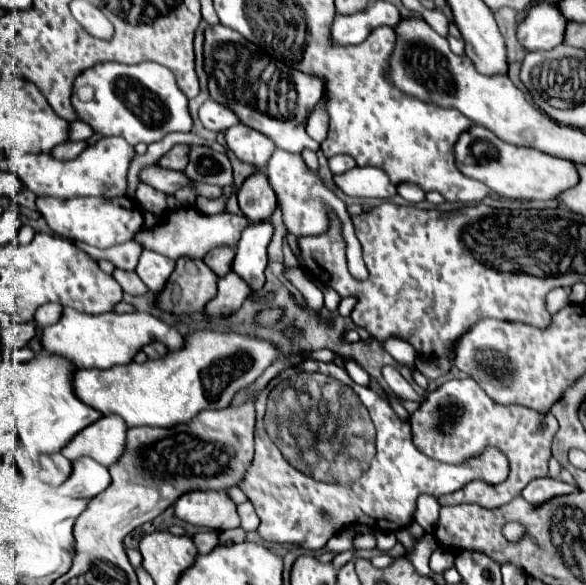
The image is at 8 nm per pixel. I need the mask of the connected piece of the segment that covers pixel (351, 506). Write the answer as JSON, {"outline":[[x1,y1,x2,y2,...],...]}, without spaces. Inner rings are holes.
{"outline":[[319,363,319,371,325,375,333,375,345,385,353,385,353,391,361,397,369,415,373,417,377,429,377,455,361,475,353,477,349,483,325,483,305,477,301,471,291,467,279,453,279,449,269,441,264,428,264,415,271,387,266,387,255,401,255,459,245,473,245,481,239,487,245,491,249,501,253,503,261,525,257,533,265,541,273,543,291,543,305,547,309,551,325,547,325,543,339,533,347,525,369,527,371,531,399,531,413,521,413,513,417,507,417,497,427,493,433,497,441,497,447,493,455,493,463,489,471,481,483,481,487,485,499,485,509,475,509,461,505,453,495,447,485,447,479,455,471,457,459,465,447,465,435,461,421,451,415,449,411,441,411,425,409,419,403,421,391,409,391,405,381,399,369,387,361,387,347,377,343,367,335,363]]}

